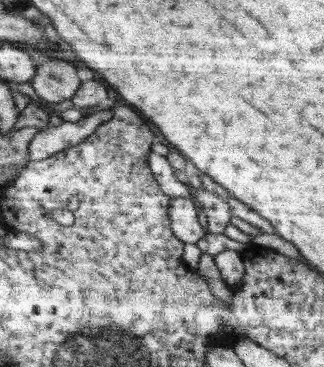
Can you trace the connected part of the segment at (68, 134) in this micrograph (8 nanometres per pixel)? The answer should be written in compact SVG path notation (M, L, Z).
M108 109L104 113L84 117L77 123L64 122L57 127L52 126L40 131L28 144L28 162L26 164L30 161L48 159L58 151L62 152L73 145L78 145L90 134L96 132L98 126L110 120L112 111L113 109Z

